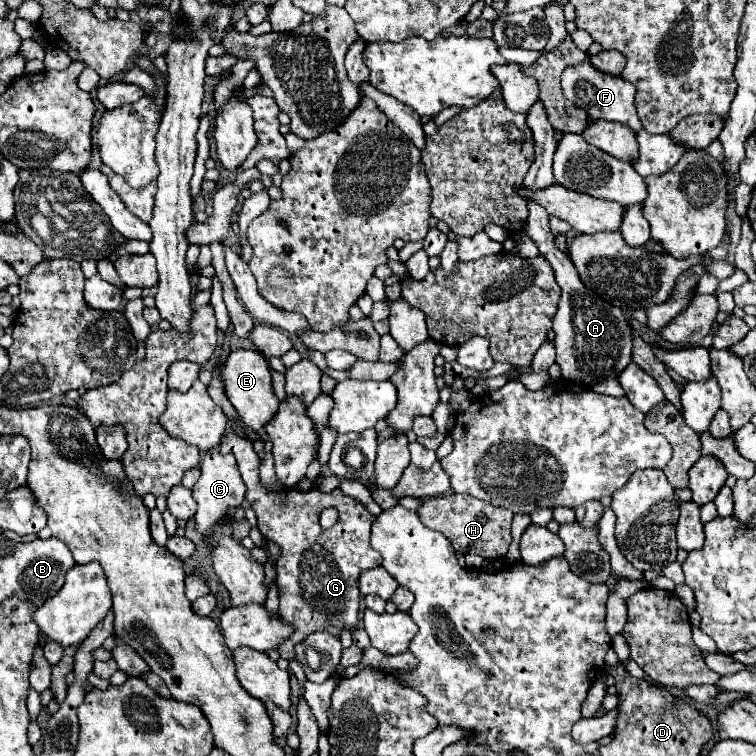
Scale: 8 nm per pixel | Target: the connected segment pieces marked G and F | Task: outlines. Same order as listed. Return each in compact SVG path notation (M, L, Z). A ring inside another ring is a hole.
M227 434L221 440L221 452L233 452L239 464L241 478L247 486L247 500L251 502L253 510L257 512L257 526L261 534L265 536L267 542L275 542L281 548L279 558L275 560L275 570L277 570L277 588L279 588L279 614L285 614L285 620L289 620L295 628L293 636L287 640L287 644L281 644L279 654L285 660L293 660L293 648L305 640L305 636L317 632L317 630L329 630L333 634L339 634L343 626L355 626L357 624L357 612L359 612L359 588L357 588L357 576L365 568L375 568L381 564L381 554L371 548L369 544L369 534L371 534L371 524L375 516L369 514L369 510L355 498L345 496L339 488L333 492L321 492L319 488L311 488L307 492L301 490L269 490L263 488L259 482L259 464L261 458L253 450L253 444L247 440L241 440L239 436ZM325 508L335 508L339 512L339 518L333 528L323 530L319 524L319 516Z
M589 62L579 64L577 68L567 68L561 76L561 86L565 98L569 98L573 104L583 108L591 120L613 120L627 124L631 130L639 132L641 122L637 118L635 110L635 88L633 84L621 80L619 76L605 76L603 72L597 72Z

